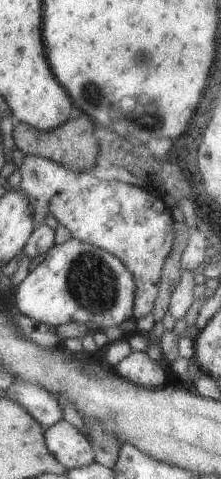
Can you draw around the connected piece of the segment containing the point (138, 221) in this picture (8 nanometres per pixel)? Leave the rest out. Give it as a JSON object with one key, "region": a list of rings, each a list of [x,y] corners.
{"region":[[[27,155],[22,169],[21,190],[31,204],[34,226],[43,225],[45,217],[51,213],[61,225],[69,229],[73,238],[105,248],[115,254],[135,278],[134,316],[144,316],[154,308],[159,293],[162,267],[173,247],[174,217],[163,195],[151,195],[149,191],[131,184],[115,180],[100,180],[89,171],[77,170],[67,165],[39,156]]]}

